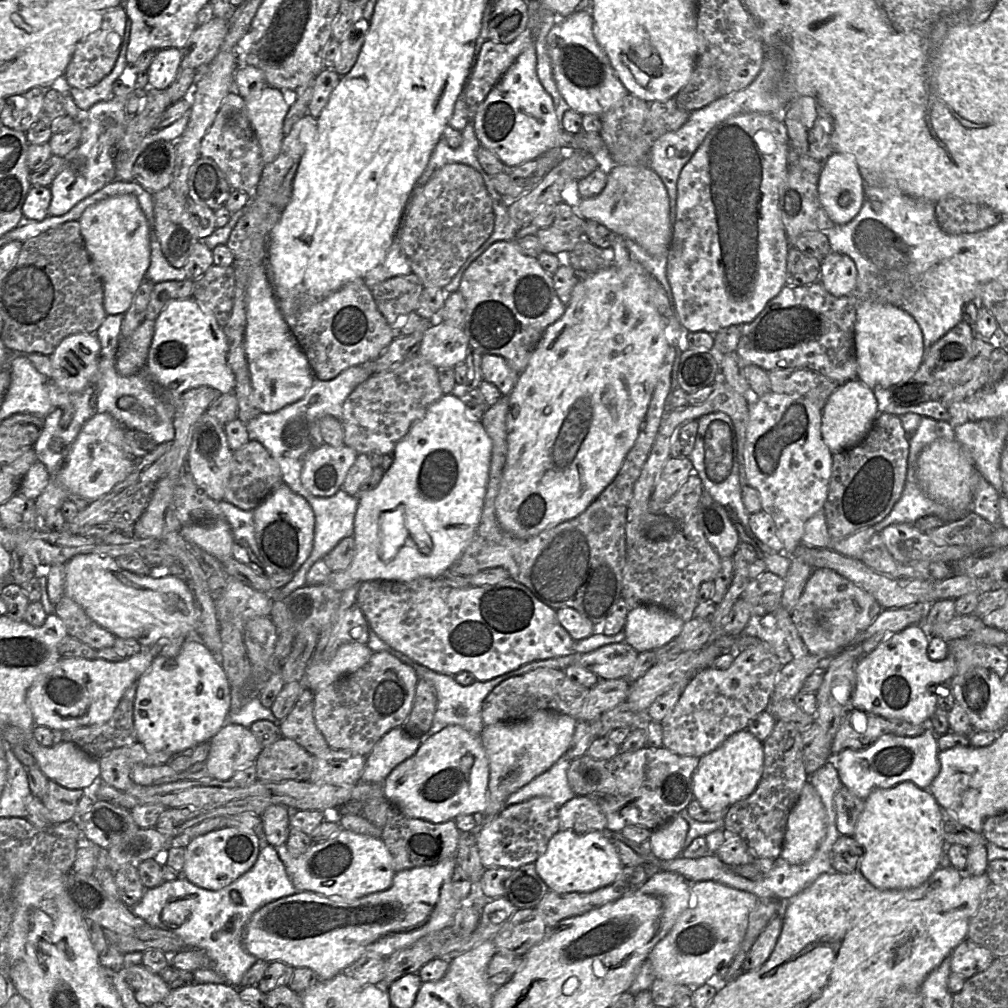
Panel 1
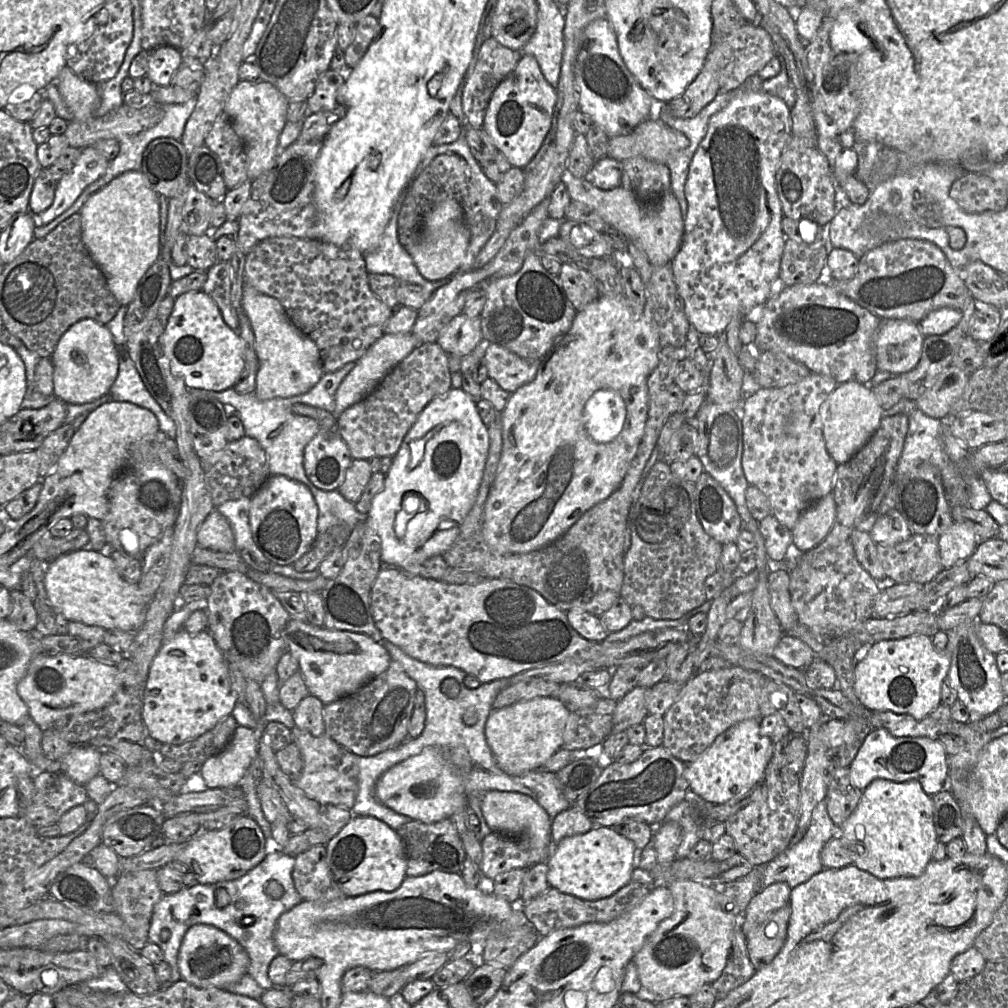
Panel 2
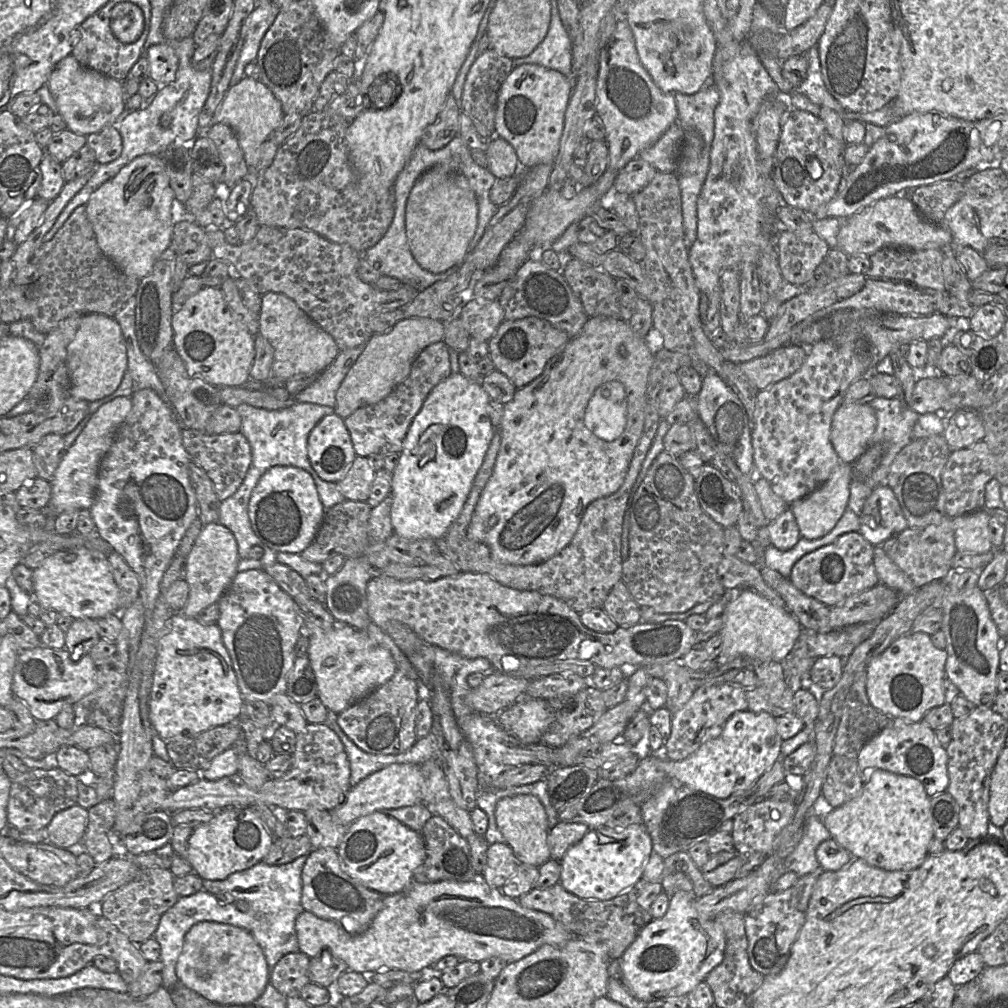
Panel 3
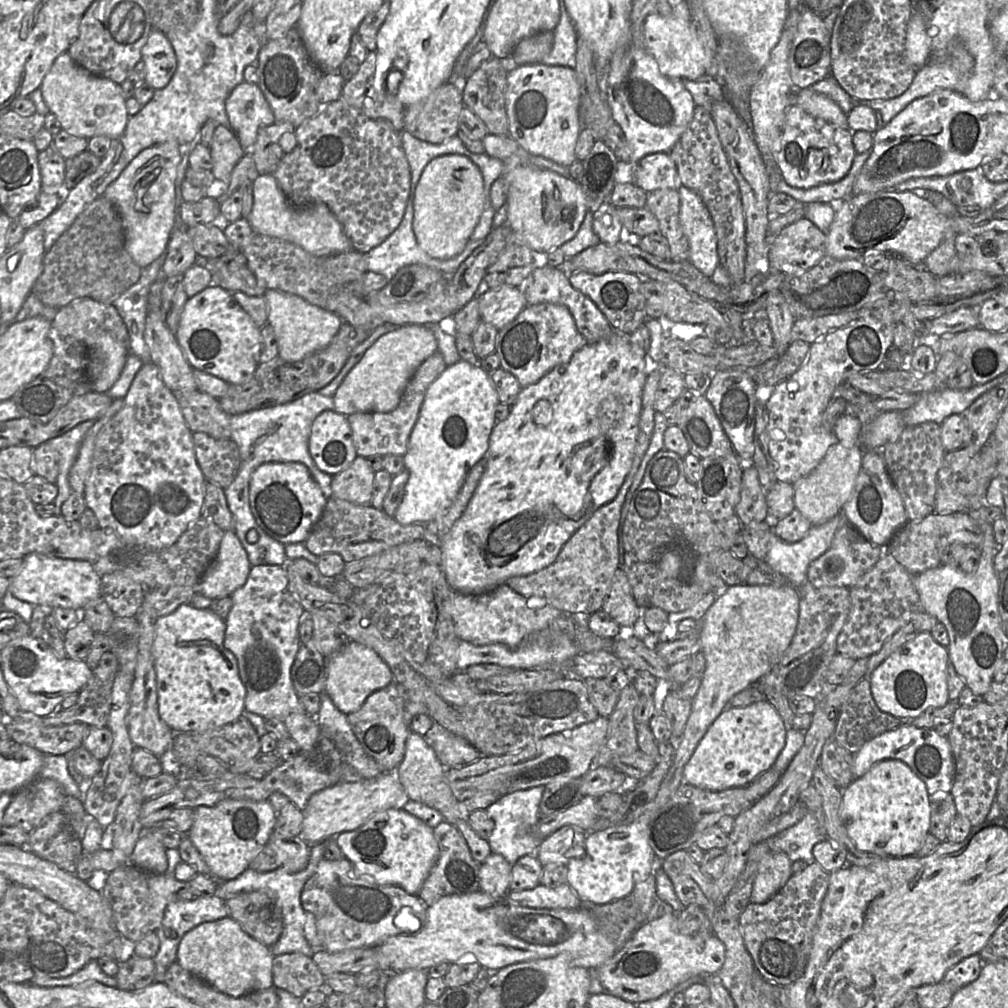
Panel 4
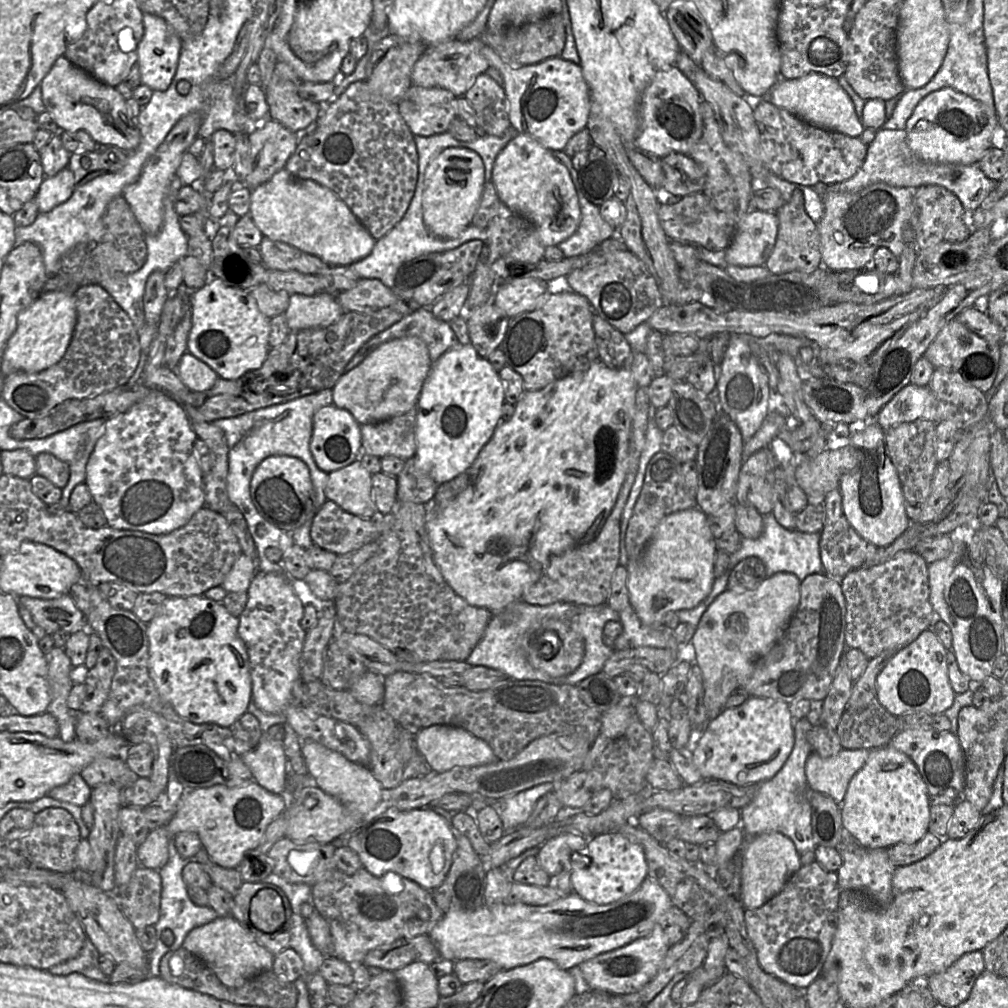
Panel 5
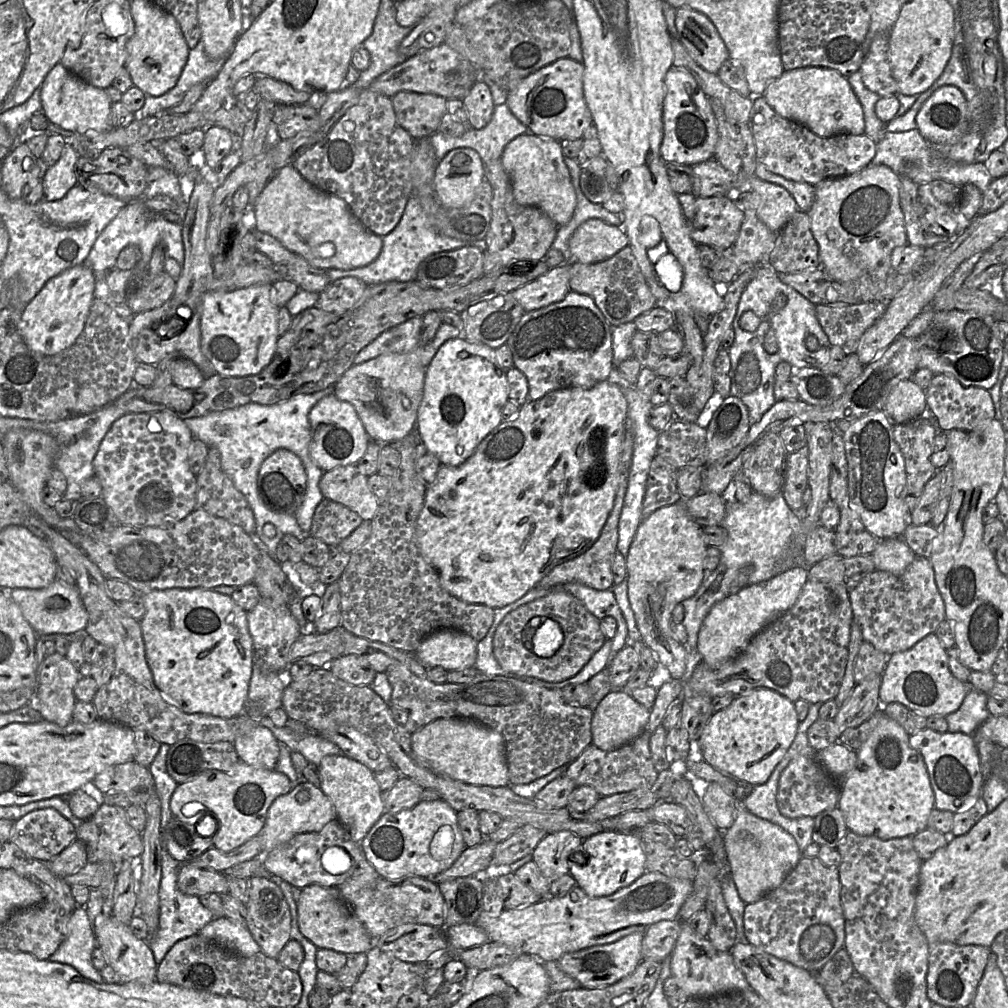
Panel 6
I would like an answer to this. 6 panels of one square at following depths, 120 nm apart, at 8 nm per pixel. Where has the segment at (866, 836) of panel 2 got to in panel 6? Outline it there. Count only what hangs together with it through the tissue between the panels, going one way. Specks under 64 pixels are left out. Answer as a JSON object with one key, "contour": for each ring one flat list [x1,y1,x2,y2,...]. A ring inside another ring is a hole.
{"contour":[[881,711,879,723,857,750,856,764,844,777,838,808,842,811,848,831,881,840,914,836,925,830,933,808,935,794,922,755,909,744,910,735,905,729]]}

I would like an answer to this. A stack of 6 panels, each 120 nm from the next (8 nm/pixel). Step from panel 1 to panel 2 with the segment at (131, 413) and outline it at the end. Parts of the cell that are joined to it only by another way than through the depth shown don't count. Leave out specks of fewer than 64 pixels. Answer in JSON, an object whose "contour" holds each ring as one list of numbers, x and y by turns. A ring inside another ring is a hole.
{"contour":[[128,305,121,306,113,319,106,324,113,336,119,356,118,375,109,395,112,401,130,402,151,411,158,420,160,431,175,440,176,426,174,421,149,393,130,356,124,334,124,318,127,309]]}

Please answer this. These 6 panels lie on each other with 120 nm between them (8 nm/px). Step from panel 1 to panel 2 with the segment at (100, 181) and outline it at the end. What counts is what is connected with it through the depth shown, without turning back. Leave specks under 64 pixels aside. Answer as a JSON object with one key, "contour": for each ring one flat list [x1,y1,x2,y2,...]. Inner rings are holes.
{"contour":[[94,147,83,148,72,171,56,183,51,206,36,216,36,226,51,222,71,207,87,186,105,174,109,162]]}

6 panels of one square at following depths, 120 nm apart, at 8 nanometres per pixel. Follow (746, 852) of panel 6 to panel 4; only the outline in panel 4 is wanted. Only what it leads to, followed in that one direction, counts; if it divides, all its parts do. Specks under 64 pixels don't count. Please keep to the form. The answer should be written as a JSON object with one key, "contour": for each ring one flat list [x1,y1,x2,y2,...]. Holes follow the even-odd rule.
{"contour":[[769,852,758,865,750,902,764,903,771,899,788,881,792,861,784,852]]}

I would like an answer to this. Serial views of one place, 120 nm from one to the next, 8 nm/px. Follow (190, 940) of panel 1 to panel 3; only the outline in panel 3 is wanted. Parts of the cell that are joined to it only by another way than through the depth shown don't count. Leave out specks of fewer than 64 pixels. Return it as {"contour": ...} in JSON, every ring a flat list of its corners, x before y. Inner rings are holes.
{"contour":[[308,855,300,856,283,865,268,865,261,861,224,880,204,881,201,891,179,897,162,915,153,935,161,947,160,961,164,964,162,986,171,989,179,983,177,961,184,937,199,922,225,923,248,931,263,950,270,972,284,955,299,952,295,922,304,911,301,874,307,857]]}

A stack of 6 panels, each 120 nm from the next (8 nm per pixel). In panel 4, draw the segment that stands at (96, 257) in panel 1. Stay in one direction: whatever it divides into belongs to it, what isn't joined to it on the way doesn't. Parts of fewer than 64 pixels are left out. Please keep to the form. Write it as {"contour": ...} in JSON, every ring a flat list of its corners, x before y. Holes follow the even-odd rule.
{"contour":[[176,141,146,148,102,195,117,210,123,226,126,250,140,268,148,266,166,252,171,233,178,226,175,180,180,161,180,144]]}

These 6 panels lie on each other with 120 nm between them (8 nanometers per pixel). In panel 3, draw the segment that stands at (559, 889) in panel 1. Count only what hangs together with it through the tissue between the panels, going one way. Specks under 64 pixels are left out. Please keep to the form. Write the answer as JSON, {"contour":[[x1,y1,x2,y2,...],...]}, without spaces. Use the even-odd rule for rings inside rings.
{"contour":[[644,823,627,827,604,824,589,829,579,842,568,848,560,860,559,883,583,900,609,900,627,891,642,878,652,852,652,840]]}

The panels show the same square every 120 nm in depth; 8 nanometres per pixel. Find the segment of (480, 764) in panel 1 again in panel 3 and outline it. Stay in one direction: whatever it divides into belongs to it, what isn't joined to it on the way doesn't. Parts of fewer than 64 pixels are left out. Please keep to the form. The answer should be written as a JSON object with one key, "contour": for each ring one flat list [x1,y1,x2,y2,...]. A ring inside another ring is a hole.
{"contour":[[391,764,351,787,345,801,330,812,336,822,349,826,357,819,374,812,422,804,422,786,420,765],[518,794,501,798,495,808,495,819,505,842,510,846,519,863,541,866,551,859,547,838,547,814,540,800,531,794]]}

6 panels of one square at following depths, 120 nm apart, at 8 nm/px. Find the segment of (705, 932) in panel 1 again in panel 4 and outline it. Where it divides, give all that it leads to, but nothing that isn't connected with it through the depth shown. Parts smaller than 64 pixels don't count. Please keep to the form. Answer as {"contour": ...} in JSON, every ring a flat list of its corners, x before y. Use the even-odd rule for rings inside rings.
{"contour":[[677,913,655,918,640,926,630,939,597,970,608,993,640,1003,660,997,692,977,716,974,725,961,725,945,715,935,702,939,697,932,681,934,677,930]]}

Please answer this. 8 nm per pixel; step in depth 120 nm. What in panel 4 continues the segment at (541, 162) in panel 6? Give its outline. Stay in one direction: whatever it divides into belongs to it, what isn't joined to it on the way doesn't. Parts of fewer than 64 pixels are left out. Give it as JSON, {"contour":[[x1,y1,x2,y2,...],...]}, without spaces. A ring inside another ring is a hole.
{"contour":[[519,145,518,151,505,161,502,176,508,182,507,225,531,250,537,255,542,255,560,248,577,234,585,214,591,209,591,201,578,182,556,172,530,165,528,163,530,156,533,155]]}

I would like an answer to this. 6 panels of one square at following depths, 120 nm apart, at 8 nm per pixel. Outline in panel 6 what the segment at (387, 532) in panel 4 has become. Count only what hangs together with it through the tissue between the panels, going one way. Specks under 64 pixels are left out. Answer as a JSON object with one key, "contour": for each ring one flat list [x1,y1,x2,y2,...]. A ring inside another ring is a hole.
{"contour":[[323,498,317,506,310,535,336,548,357,529,364,520,345,505]]}

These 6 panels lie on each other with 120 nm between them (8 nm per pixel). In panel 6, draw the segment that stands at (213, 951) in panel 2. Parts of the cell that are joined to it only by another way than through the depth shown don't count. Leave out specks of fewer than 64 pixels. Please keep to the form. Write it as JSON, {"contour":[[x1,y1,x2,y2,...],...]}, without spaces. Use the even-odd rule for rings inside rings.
{"contour":[[225,917,214,918,197,935,214,941,243,957,251,957,261,951,245,925,230,921]]}

